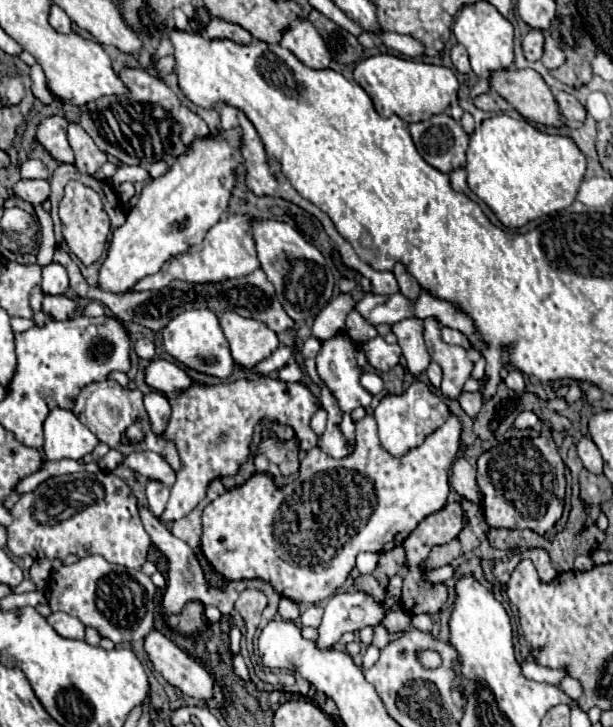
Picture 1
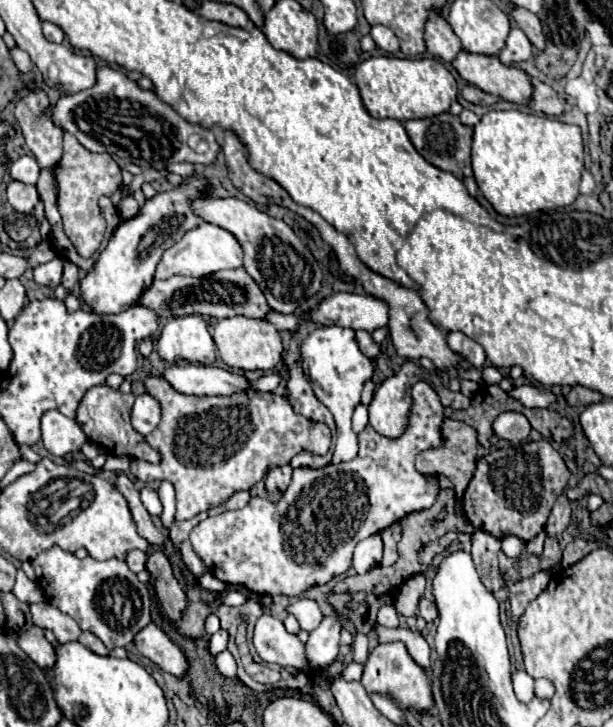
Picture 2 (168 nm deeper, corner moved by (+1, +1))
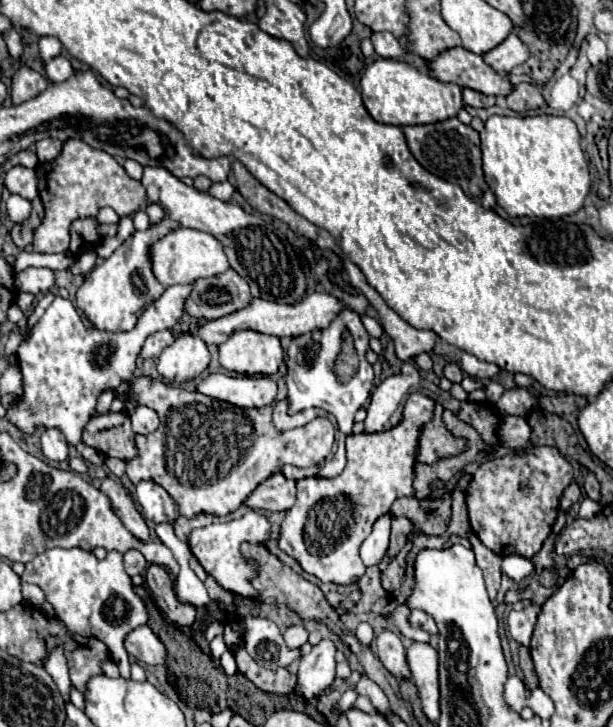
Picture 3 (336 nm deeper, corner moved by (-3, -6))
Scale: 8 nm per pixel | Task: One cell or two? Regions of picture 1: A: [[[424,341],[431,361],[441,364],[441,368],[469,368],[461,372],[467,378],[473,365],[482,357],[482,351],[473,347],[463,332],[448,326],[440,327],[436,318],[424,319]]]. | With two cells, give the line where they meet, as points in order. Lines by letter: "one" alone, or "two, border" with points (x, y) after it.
A: two, border (440, 327), (439, 334), (446, 343), (459, 345), (462, 348), (474, 348)

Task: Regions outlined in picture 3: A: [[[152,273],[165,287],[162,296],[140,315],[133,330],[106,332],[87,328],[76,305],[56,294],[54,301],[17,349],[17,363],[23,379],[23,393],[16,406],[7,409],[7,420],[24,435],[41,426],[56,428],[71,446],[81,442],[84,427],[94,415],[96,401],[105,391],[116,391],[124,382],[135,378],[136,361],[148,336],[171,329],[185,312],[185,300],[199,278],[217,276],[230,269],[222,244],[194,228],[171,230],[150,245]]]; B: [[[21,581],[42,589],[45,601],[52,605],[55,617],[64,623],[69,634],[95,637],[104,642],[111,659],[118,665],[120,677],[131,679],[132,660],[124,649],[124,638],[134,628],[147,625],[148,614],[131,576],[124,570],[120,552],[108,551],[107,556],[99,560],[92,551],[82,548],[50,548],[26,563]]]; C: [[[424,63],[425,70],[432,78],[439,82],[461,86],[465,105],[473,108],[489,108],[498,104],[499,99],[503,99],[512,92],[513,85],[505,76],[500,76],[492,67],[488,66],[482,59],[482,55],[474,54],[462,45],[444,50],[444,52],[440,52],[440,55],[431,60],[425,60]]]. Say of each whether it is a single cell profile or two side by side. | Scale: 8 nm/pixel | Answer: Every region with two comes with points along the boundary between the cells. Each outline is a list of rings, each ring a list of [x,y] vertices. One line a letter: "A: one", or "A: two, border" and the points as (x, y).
A: two, border (193, 284), (191, 282), (175, 284), (165, 289)
B: one
C: two, border (462, 89), (464, 87), (471, 87), (482, 93), (494, 95), (498, 99)

